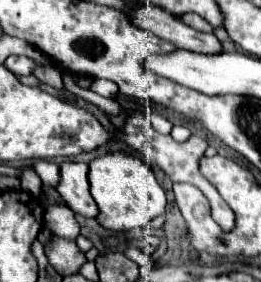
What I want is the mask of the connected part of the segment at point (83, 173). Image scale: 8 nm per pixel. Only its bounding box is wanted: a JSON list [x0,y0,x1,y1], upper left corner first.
[56,160,98,218]

